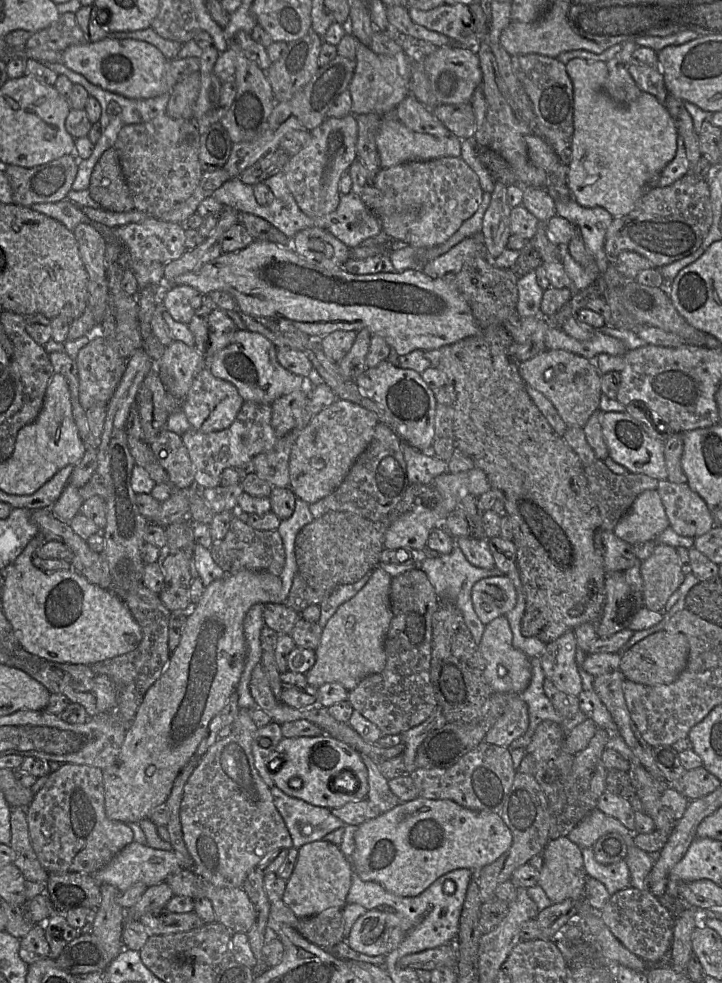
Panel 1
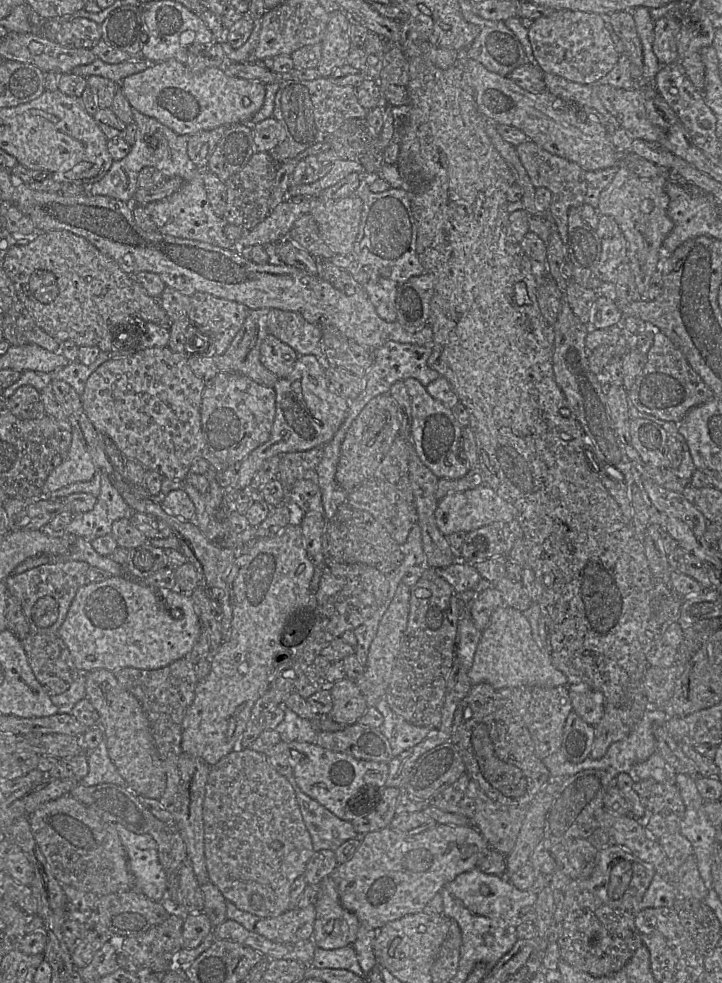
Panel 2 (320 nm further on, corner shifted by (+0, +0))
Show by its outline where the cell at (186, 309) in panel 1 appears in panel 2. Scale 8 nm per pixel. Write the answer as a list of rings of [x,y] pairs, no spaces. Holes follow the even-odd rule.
[[[205,292],[190,297],[188,319],[207,336],[208,356],[223,354],[241,329],[250,310],[246,305]]]

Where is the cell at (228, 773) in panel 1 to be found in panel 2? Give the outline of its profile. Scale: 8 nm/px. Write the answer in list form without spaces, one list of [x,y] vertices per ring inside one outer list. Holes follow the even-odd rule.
[[[250,748],[234,750],[211,766],[203,804],[203,821],[209,878],[225,899],[259,918],[276,917],[290,910],[291,886],[304,874],[315,851],[293,787],[269,764],[266,754]],[[275,841],[282,843],[280,850],[272,848]]]

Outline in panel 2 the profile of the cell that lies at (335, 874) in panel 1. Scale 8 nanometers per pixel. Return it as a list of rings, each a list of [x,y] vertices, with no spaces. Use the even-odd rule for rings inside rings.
[[[330,875],[318,884],[318,897],[314,906],[316,916],[312,941],[316,946],[328,950],[352,946],[357,938],[360,921],[354,913],[341,905],[334,880]]]

